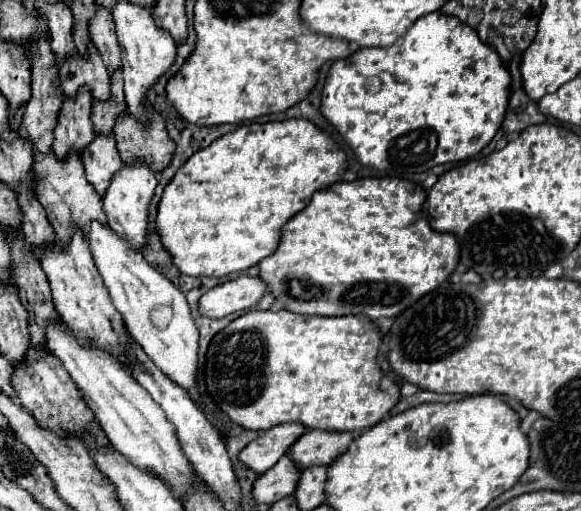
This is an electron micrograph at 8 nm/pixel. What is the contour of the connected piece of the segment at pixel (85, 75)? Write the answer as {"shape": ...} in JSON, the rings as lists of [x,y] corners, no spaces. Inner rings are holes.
{"shape":[[[89,43],[89,59],[83,59],[81,55],[75,55],[61,63],[59,69],[59,81],[61,91],[67,99],[75,99],[79,87],[89,87],[93,99],[97,101],[109,101],[109,73],[105,69],[105,63],[93,43]]]}

